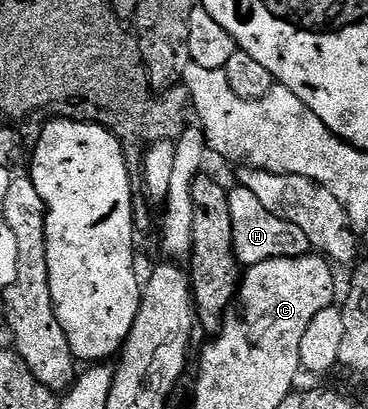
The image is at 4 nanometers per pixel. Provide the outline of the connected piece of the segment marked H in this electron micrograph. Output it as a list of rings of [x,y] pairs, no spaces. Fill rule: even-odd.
[[[240,185],[234,188],[229,191],[233,252],[242,268],[248,269],[272,259],[294,259],[300,255],[310,254],[307,236],[303,234],[303,229],[299,229],[299,225],[291,225],[291,221],[283,221],[283,217],[267,213],[267,208],[255,198],[255,193],[251,193],[251,189]]]

